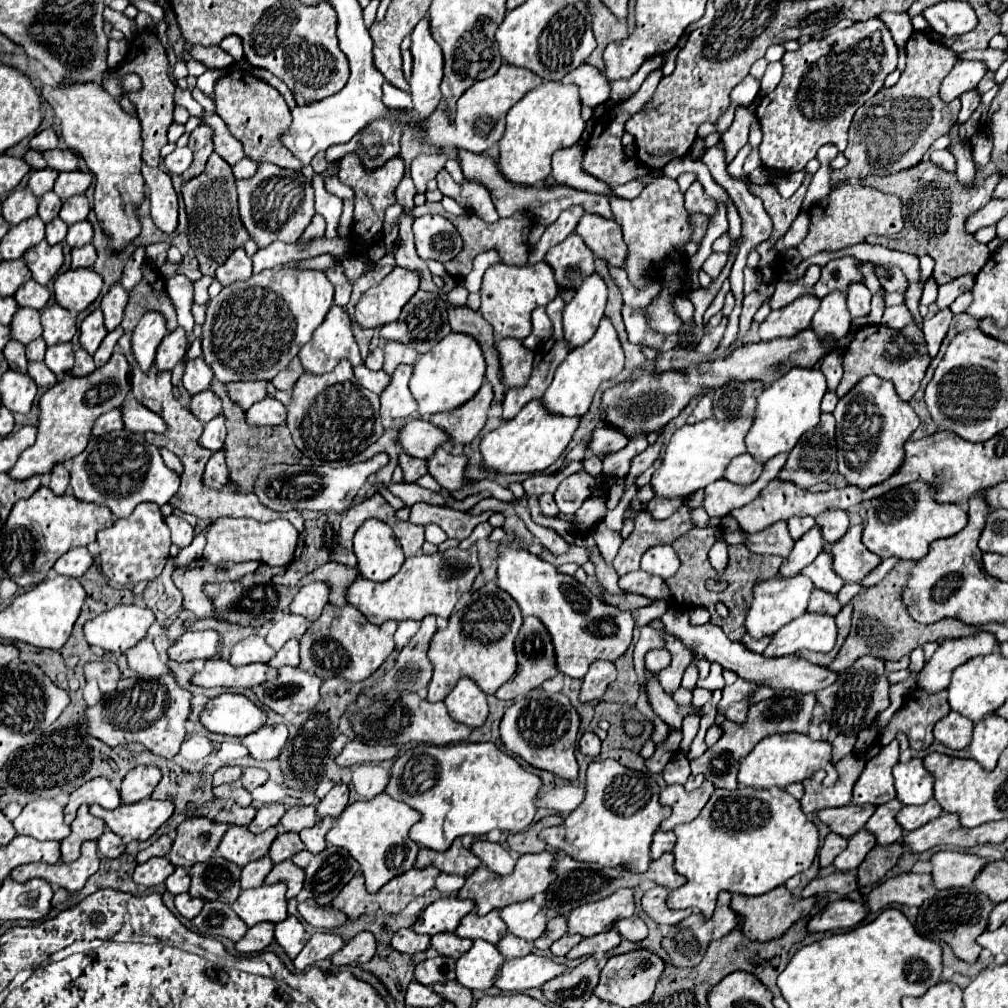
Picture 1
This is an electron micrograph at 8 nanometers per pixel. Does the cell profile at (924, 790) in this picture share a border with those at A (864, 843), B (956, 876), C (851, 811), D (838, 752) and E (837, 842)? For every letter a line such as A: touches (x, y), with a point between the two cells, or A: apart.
A: apart
B: apart
C: apart
D: apart
E: apart

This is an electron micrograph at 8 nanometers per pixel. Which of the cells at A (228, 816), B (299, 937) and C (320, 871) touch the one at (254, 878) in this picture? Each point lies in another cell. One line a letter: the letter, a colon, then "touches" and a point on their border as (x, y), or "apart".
A: apart
B: apart
C: apart

